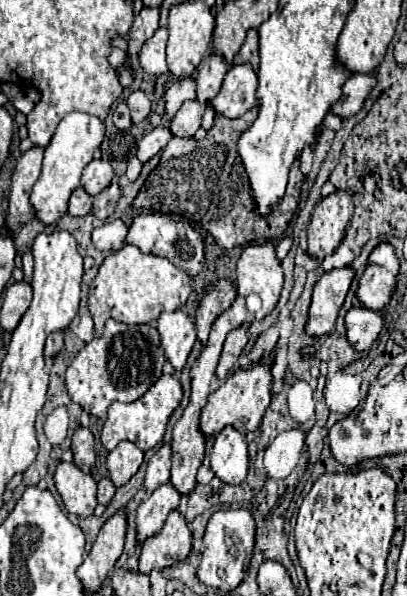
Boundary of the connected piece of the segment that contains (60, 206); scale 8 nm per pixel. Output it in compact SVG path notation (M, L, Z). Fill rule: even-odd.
M73 112L73 114L67 114L59 122L59 126L51 138L51 144L45 148L43 170L41 170L41 176L35 182L31 198L29 198L29 202L33 206L33 214L39 222L43 222L45 226L57 226L59 218L67 212L67 200L69 200L71 192L79 186L83 168L93 160L93 152L101 146L103 134L105 134L103 122L99 118L93 118L91 114Z

